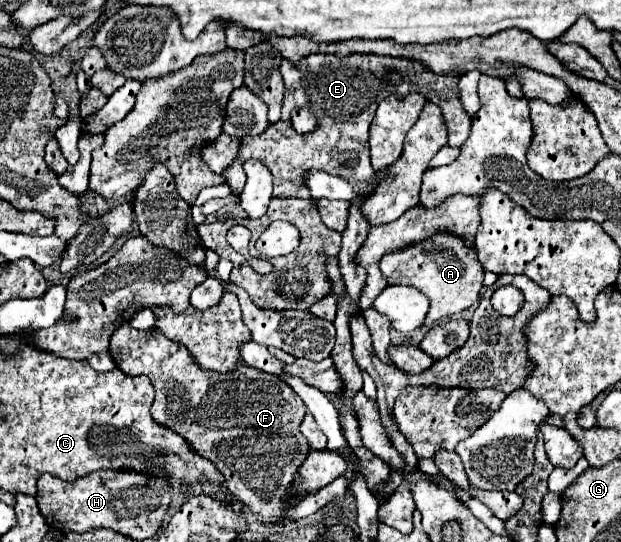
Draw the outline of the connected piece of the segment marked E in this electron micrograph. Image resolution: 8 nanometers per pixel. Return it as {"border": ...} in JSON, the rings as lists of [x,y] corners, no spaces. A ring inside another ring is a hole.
{"border":[[[312,54],[308,58],[302,58],[298,64],[282,60],[280,72],[286,82],[282,118],[276,124],[270,124],[262,134],[242,138],[240,158],[224,172],[234,194],[240,194],[240,190],[244,188],[246,176],[242,170],[242,162],[246,158],[258,158],[270,168],[274,176],[276,198],[310,198],[308,188],[304,186],[304,174],[308,170],[324,170],[344,180],[372,178],[374,168],[370,164],[368,128],[378,104],[390,94],[406,96],[408,92],[420,92],[428,98],[428,102],[438,104],[446,114],[450,146],[462,146],[470,134],[470,118],[466,116],[458,96],[458,76],[442,76],[428,72],[420,66],[420,62],[374,54],[352,54],[346,58],[338,58],[332,54]],[[392,70],[402,76],[402,82],[396,86],[392,86],[388,78],[388,72]],[[292,108],[308,108],[318,118],[320,128],[306,136],[296,134],[290,124]]]}

